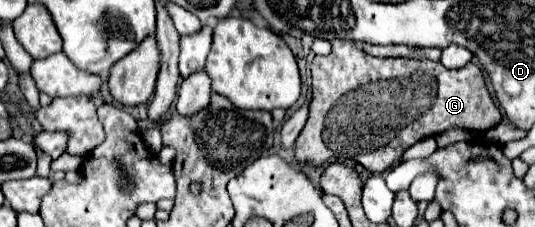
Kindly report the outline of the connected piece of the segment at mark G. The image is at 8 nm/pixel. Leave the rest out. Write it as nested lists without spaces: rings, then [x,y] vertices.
[[[333,40],[331,44],[333,50],[329,56],[315,56],[311,62],[313,100],[309,104],[309,118],[295,142],[295,158],[305,166],[321,166],[323,162],[337,158],[357,158],[357,162],[369,168],[369,172],[383,174],[393,166],[393,162],[401,160],[409,146],[421,138],[441,134],[455,126],[485,132],[501,120],[501,112],[495,106],[485,86],[485,78],[475,64],[467,64],[459,70],[447,70],[441,62],[431,60],[367,56],[343,40]]]

